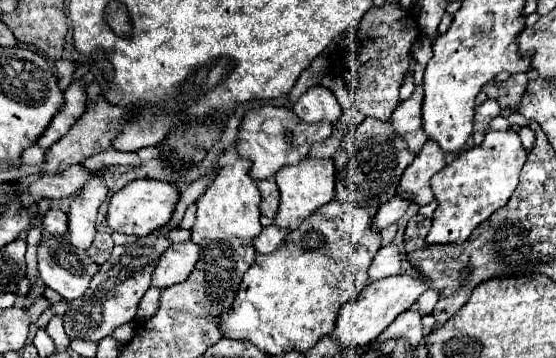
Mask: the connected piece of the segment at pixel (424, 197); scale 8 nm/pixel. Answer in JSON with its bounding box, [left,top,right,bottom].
[397,140,447,206]

